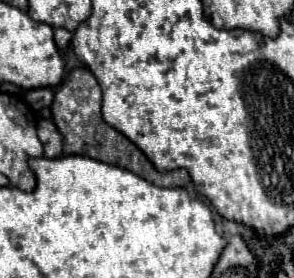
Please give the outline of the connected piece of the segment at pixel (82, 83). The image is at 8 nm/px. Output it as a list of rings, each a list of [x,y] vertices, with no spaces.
[[[88,68],[72,70],[66,76],[66,80],[58,86],[54,104],[52,104],[52,118],[64,136],[64,156],[82,154],[82,156],[88,156],[88,158],[94,158],[94,160],[100,160],[106,164],[114,164],[114,166],[126,168],[126,170],[146,178],[148,182],[152,182],[156,186],[186,188],[190,184],[190,174],[186,170],[158,172],[154,168],[154,164],[144,156],[144,152],[134,142],[130,142],[124,134],[120,134],[118,130],[114,130],[112,126],[108,126],[104,122],[100,106],[102,106],[102,90],[98,86],[98,80],[94,78],[94,74]]]

